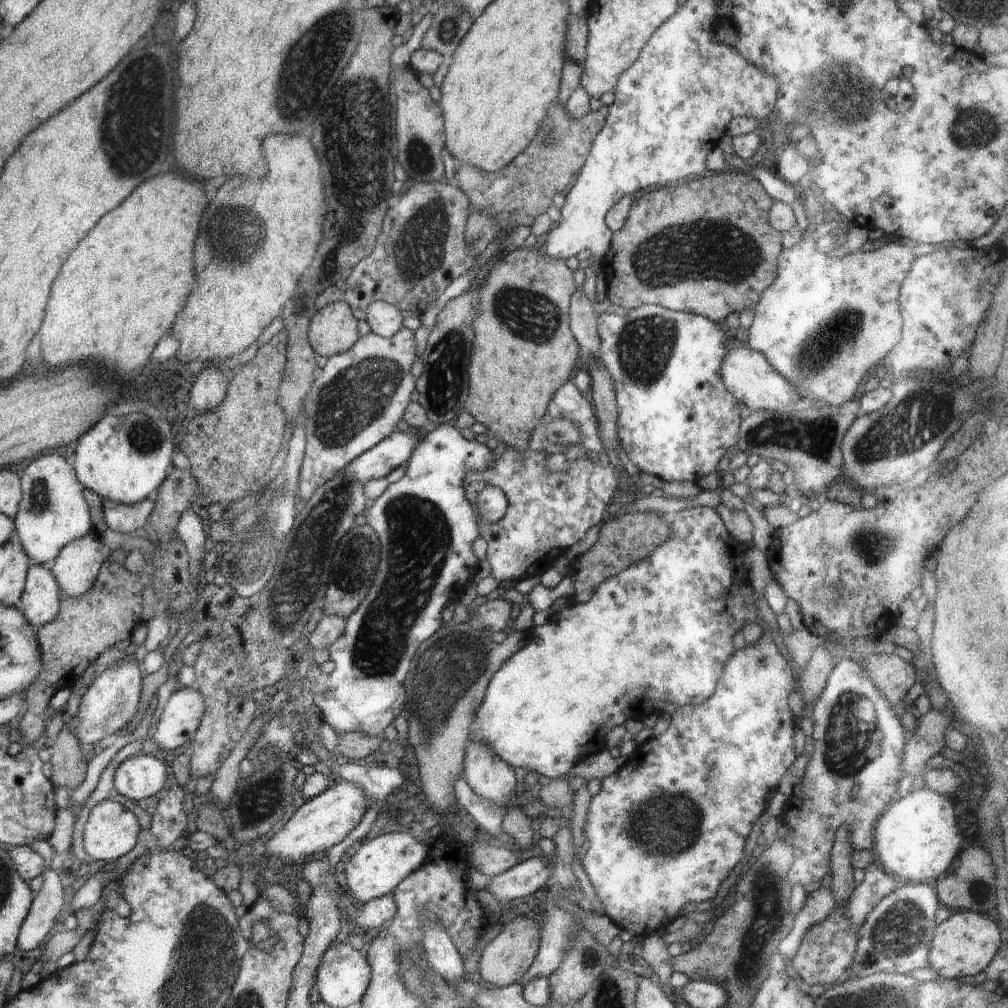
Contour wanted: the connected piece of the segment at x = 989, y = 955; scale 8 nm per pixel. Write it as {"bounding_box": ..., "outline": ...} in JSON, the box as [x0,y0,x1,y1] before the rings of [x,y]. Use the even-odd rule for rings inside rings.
{"bounding_box":[928,912,1000,979],"outline":[[[956,912],[952,918],[946,919],[946,922],[938,924],[934,931],[930,943],[928,964],[932,970],[936,970],[941,979],[972,979],[975,974],[982,972],[990,964],[990,961],[996,956],[1000,945],[1000,929],[996,926],[996,912],[993,914],[982,914],[979,912]]]}

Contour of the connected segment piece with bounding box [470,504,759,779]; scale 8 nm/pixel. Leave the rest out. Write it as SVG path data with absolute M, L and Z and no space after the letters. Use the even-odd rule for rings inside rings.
M707 504L706 506L697 506L694 508L686 508L686 510L681 510L680 512L675 512L670 516L670 529L672 530L672 534L670 537L660 546L658 546L651 554L646 558L646 560L642 560L642 562L638 562L638 564L632 564L632 566L628 567L625 570L622 570L620 574L604 581L595 588L594 596L588 600L588 602L584 602L584 604L578 603L574 600L570 600L567 604L567 607L562 610L562 612L558 612L558 616L551 617L549 622L544 625L533 626L530 632L530 638L526 637L525 642L526 646L521 650L518 650L514 654L514 656L510 656L509 660L504 662L504 665L492 676L492 679L489 681L489 684L486 688L486 693L484 694L484 700L482 700L482 704L480 704L480 708L476 710L476 716L474 716L474 723L472 732L470 732L470 740L482 740L484 744L488 745L488 748L492 748L492 752L500 760L504 760L506 762L508 769L512 770L514 768L525 768L529 771L536 771L540 775L547 776L550 779L558 779L565 778L573 771L573 767L579 763L581 760L584 760L590 754L590 750L594 750L594 748L588 748L594 740L604 740L604 734L606 734L606 730L611 730L612 728L616 728L616 726L625 726L626 721L630 719L642 719L644 720L649 714L652 713L662 713L664 712L664 708L666 708L666 704L674 704L680 708L680 706L684 706L684 704L702 704L702 702L706 702L710 696L714 693L714 688L716 688L716 684L718 683L718 678L720 678L720 674L722 674L722 670L725 665L732 659L736 648L734 648L734 636L736 636L736 632L738 630L742 631L742 626L747 624L748 622L753 623L759 621L759 614L757 613L756 607L756 594L752 590L750 584L747 582L747 577L745 574L745 568L743 563L743 558L741 555L741 548L736 545L735 540L731 537L728 530L725 528L718 512L714 508L710 508Z

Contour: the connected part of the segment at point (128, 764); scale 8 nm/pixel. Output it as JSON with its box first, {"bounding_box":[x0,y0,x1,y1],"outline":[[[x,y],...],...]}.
{"bounding_box":[113,754,168,802],"outline":[[[140,754],[122,762],[114,774],[113,793],[137,802],[164,788],[168,768],[154,755]]]}

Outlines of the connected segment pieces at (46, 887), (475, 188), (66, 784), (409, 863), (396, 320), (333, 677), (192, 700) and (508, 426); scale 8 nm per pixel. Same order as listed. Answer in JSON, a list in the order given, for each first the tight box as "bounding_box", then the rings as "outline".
[{"bounding_box":[18,841,65,951],"outline":[[[47,841],[31,844],[31,848],[44,860],[42,871],[42,890],[34,898],[29,917],[22,924],[21,936],[18,936],[18,948],[32,951],[41,946],[53,925],[62,918],[65,909],[62,883],[58,880],[58,871],[50,870],[54,849]]]},{"bounding_box":[455,103,608,232],"outline":[[[553,103],[526,150],[500,172],[488,173],[472,164],[457,164],[455,182],[466,194],[470,210],[496,216],[500,230],[505,232],[519,226],[531,226],[535,218],[546,213],[553,204],[555,193],[565,192],[574,182],[588,158],[592,140],[606,123],[606,114],[608,107],[603,105],[576,120],[566,112],[565,106]]]},{"bounding_box":[51,727,87,790],"outline":[[[64,727],[56,736],[51,757],[52,777],[56,788],[68,788],[74,790],[84,783],[87,774],[87,762],[85,753],[80,748],[80,741],[77,736],[71,734],[67,727]]]},{"bounding_box":[347,832,429,903],"outline":[[[406,832],[390,833],[372,840],[364,840],[360,848],[352,851],[347,863],[347,890],[358,901],[364,903],[393,893],[412,872],[422,867],[429,852],[429,842],[420,843]]]},{"bounding_box":[365,301,404,338],"outline":[[[374,301],[368,306],[365,320],[374,334],[389,338],[398,334],[398,330],[403,327],[404,318],[396,306],[388,302]]]},{"bounding_box":[303,423,508,736],"outline":[[[453,423],[434,424],[432,430],[421,434],[418,446],[408,458],[404,476],[388,488],[376,500],[369,503],[363,514],[378,536],[381,560],[370,592],[347,619],[344,633],[330,646],[330,659],[334,662],[332,674],[324,674],[314,664],[306,672],[303,683],[314,705],[321,711],[324,723],[334,729],[336,735],[350,733],[378,736],[391,730],[393,721],[407,707],[405,681],[410,664],[418,648],[442,626],[442,611],[450,602],[458,602],[464,595],[466,584],[479,566],[472,544],[480,536],[478,514],[482,518],[500,520],[507,512],[508,502],[504,492],[488,484],[478,499],[478,512],[466,498],[462,478],[472,472],[484,472],[492,462],[493,452],[476,440],[469,441],[460,434]]]},{"bounding_box":[151,687,204,750],"outline":[[[186,687],[174,692],[166,705],[159,709],[151,739],[162,750],[174,750],[194,740],[204,714],[204,700],[198,690]]]},{"bounding_box":[465,246,581,453],"outline":[[[523,246],[519,250],[503,253],[502,258],[490,270],[486,281],[477,289],[480,294],[480,316],[474,322],[476,360],[473,360],[471,366],[478,370],[470,370],[470,396],[466,400],[465,411],[468,410],[476,422],[483,424],[490,435],[524,453],[530,434],[542,420],[554,392],[562,386],[562,382],[570,378],[572,370],[578,365],[577,358],[581,350],[569,324],[570,302],[576,289],[573,272],[564,260],[558,260],[554,256],[550,258],[539,247]]]}]

